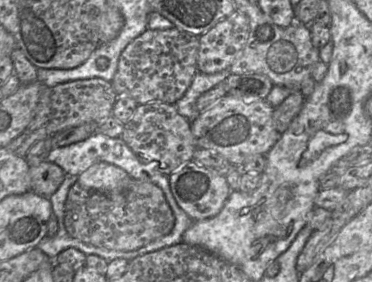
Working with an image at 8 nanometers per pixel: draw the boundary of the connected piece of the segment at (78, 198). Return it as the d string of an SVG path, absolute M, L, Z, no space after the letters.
M132 179L124 191L102 193L82 188L76 181L70 187L64 210L67 233L84 243L109 250L133 251L169 234L175 216L163 191L154 183Z

